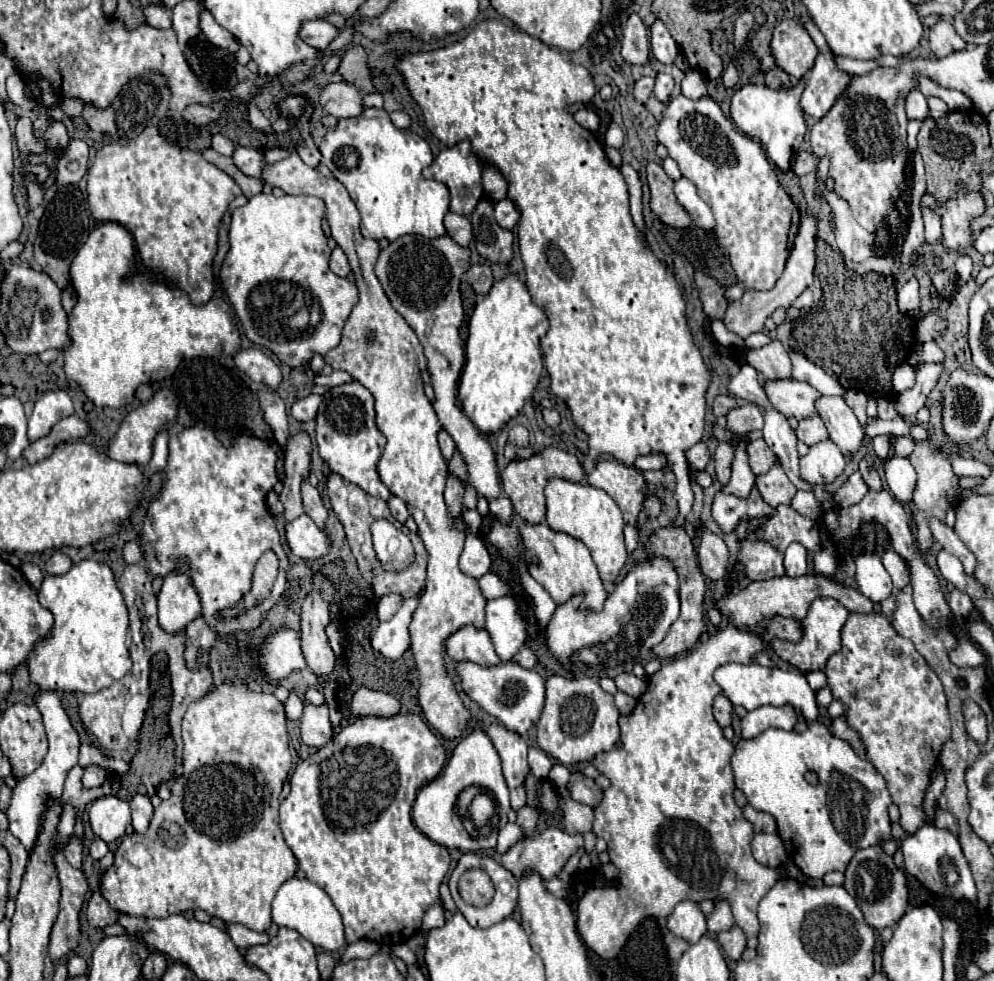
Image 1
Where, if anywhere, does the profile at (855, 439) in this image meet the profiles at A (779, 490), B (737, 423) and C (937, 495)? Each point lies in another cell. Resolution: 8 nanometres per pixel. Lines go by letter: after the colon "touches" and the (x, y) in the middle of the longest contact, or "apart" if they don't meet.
A: apart
B: apart
C: apart

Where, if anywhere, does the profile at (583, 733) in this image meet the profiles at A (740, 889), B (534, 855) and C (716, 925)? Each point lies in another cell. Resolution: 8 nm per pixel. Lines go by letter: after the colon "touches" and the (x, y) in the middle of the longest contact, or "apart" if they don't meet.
A: touches (619, 742)
B: apart
C: apart

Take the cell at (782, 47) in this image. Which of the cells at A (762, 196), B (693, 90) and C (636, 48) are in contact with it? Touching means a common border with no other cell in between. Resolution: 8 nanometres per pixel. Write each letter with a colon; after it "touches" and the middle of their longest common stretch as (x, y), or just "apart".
A: apart
B: apart
C: apart

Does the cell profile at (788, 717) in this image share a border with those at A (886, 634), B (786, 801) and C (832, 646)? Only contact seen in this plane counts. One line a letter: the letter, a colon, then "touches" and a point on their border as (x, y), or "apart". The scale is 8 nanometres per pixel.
A: apart
B: touches (766, 730)
C: apart

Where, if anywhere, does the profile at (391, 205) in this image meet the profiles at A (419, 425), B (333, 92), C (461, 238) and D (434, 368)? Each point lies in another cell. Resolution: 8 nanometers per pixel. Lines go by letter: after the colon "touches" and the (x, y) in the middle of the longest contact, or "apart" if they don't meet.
A: touches (357, 209)
B: touches (352, 116)
C: touches (443, 223)
D: touches (418, 234)

